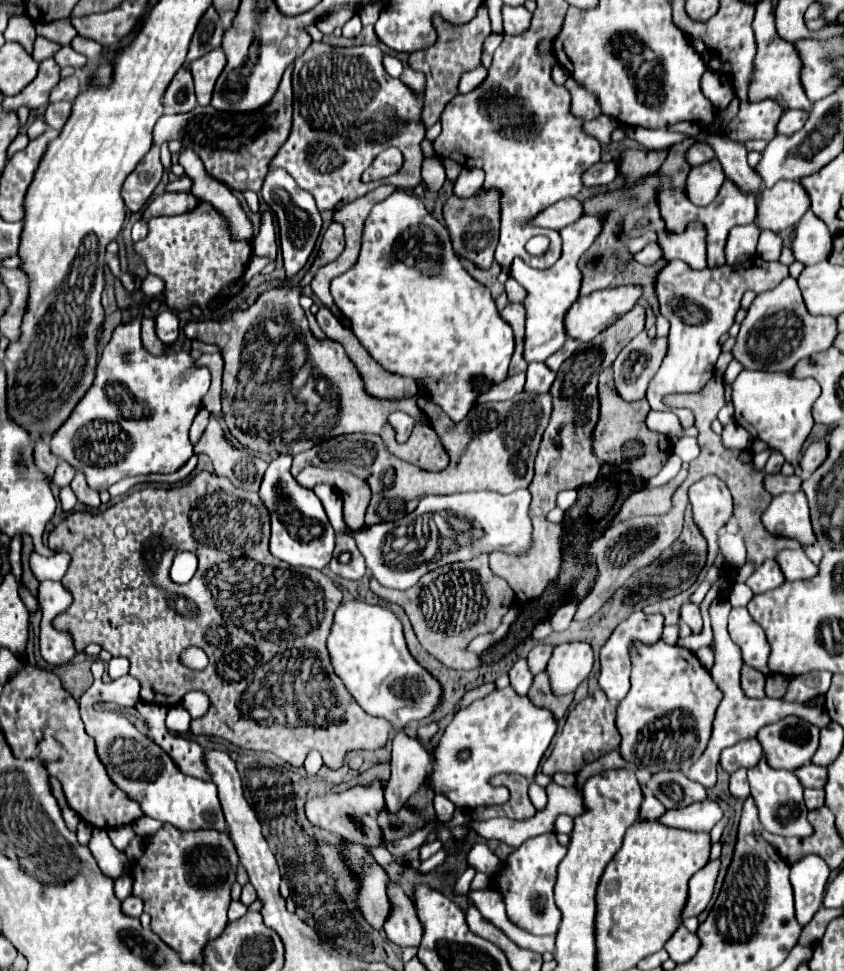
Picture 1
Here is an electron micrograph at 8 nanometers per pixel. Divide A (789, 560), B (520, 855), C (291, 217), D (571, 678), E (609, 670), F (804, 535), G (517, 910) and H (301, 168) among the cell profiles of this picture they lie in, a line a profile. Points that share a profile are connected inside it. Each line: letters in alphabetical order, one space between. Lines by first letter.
A
B G
C
D
E
F
H

